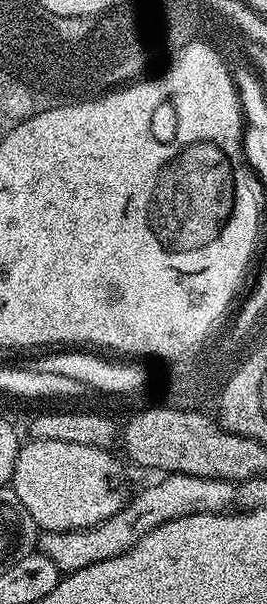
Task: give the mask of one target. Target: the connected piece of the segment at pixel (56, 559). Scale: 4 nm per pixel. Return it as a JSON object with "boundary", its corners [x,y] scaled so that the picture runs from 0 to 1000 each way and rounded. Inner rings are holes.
{"boundary":[[[637,783],[588,795],[603,796],[551,805],[532,816],[502,815],[461,841],[386,859],[386,866],[281,879],[165,879],[142,887],[135,907],[176,919],[236,952],[255,952],[311,945],[311,939],[341,939],[341,932],[386,932],[386,925],[461,919],[506,906],[536,886],[610,866],[734,849],[839,849],[884,826],[876,798],[835,793]]]}

